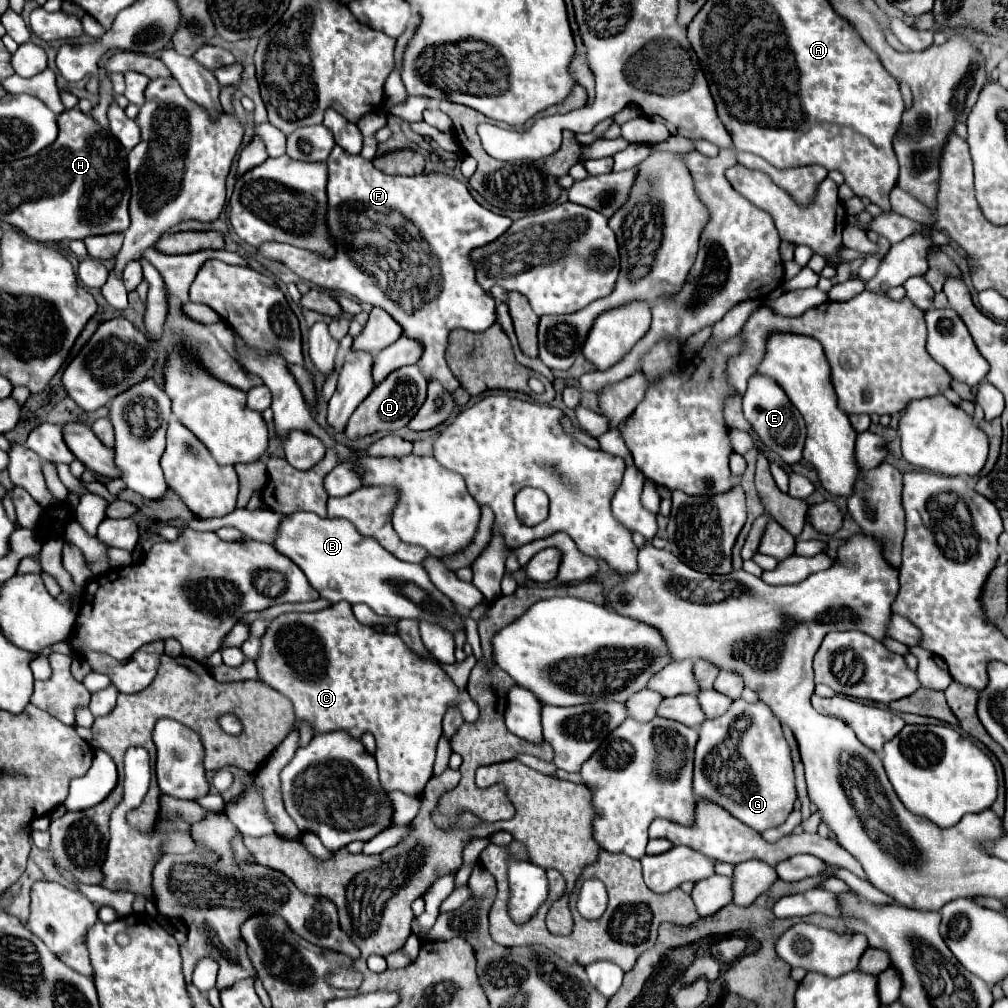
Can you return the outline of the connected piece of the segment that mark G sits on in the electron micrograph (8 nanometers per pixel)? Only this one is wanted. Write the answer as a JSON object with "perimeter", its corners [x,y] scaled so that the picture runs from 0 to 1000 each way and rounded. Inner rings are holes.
{"perimeter":[[[731,693],[715,711],[703,713],[693,721],[688,769],[691,793],[717,801],[729,813],[755,826],[775,818],[787,805],[791,793],[787,773],[787,757],[775,717],[757,695],[741,697]]]}

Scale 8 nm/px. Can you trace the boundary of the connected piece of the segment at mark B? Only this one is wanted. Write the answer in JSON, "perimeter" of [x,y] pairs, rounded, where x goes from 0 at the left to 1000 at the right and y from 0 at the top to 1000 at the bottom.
{"perimeter":[[[303,507],[289,509],[279,517],[273,545],[291,555],[316,590],[328,598],[362,598],[374,610],[390,614],[422,614],[438,620],[447,630],[461,626],[459,608],[428,578],[420,561],[394,555],[368,533],[358,533],[342,515],[318,515]]]}

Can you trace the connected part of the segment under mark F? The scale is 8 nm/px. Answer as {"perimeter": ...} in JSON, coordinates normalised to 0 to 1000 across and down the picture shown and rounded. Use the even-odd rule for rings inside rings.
{"perimeter":[[[330,146],[324,164],[326,164],[324,223],[334,243],[332,257],[320,257],[313,251],[281,241],[259,243],[257,251],[265,257],[283,261],[291,271],[295,271],[303,279],[322,287],[338,287],[360,301],[368,301],[370,305],[382,307],[398,322],[400,334],[412,336],[420,342],[420,352],[414,358],[414,364],[418,366],[420,374],[424,378],[434,376],[441,384],[441,388],[449,390],[455,384],[455,380],[441,358],[445,330],[449,326],[481,328],[485,322],[491,320],[491,299],[471,279],[471,267],[465,259],[465,249],[491,239],[497,231],[505,227],[509,219],[505,215],[487,211],[485,207],[477,205],[457,180],[441,172],[430,170],[412,176],[382,174],[376,168],[372,168],[368,160],[362,160],[358,154],[350,156],[342,152],[338,146]],[[376,263],[392,263],[392,269],[388,267],[384,269],[386,275],[384,285],[378,283],[376,275],[380,275],[380,271]],[[424,293],[432,295],[424,299]]]}

